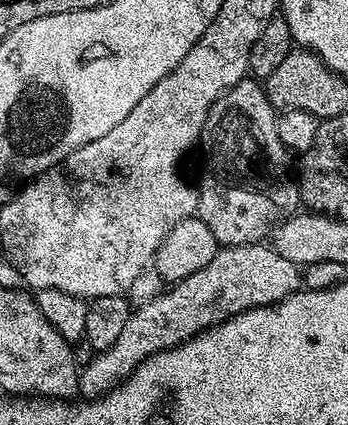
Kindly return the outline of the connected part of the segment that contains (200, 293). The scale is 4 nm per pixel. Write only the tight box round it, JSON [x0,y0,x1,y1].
[78,242,302,399]

